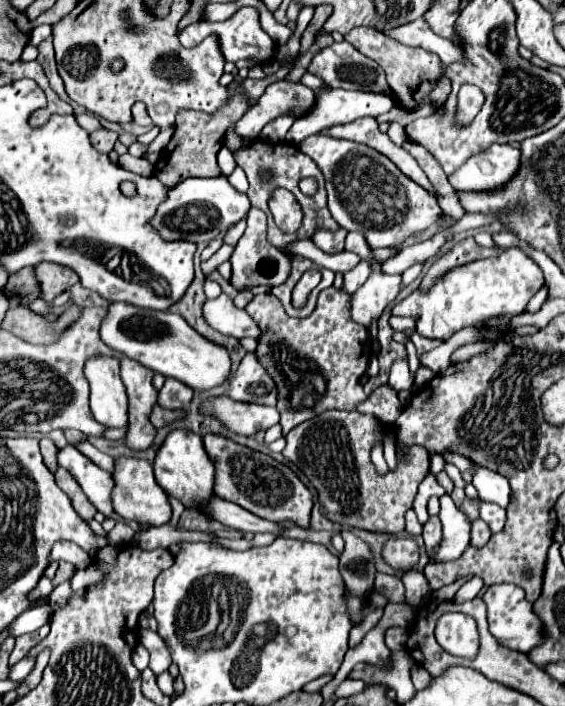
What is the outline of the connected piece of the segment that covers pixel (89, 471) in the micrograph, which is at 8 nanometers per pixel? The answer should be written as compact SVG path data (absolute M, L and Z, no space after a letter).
M66 445L64 449L58 451L58 465L74 475L74 479L84 487L84 493L96 505L98 511L102 511L106 517L112 515L114 479L110 473L96 467L88 457L84 457L72 445Z

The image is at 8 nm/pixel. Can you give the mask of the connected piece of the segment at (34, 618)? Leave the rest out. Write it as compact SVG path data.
M40 603L28 611L24 611L12 625L12 635L24 635L24 633L32 633L36 629L40 629L42 625L46 625L52 617L52 609L50 603Z

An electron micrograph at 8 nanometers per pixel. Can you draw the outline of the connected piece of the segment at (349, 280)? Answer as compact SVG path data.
M362 259L354 269L344 273L344 291L356 291L370 277L370 273L372 273L370 261Z

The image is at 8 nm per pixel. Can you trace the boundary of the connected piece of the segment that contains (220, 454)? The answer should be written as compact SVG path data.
M208 435L204 437L204 447L208 457L216 467L214 493L226 501L232 501L246 511L270 519L270 521L294 521L300 527L308 527L312 511L312 493L302 485L302 481L282 463L272 457L242 447L230 439Z

